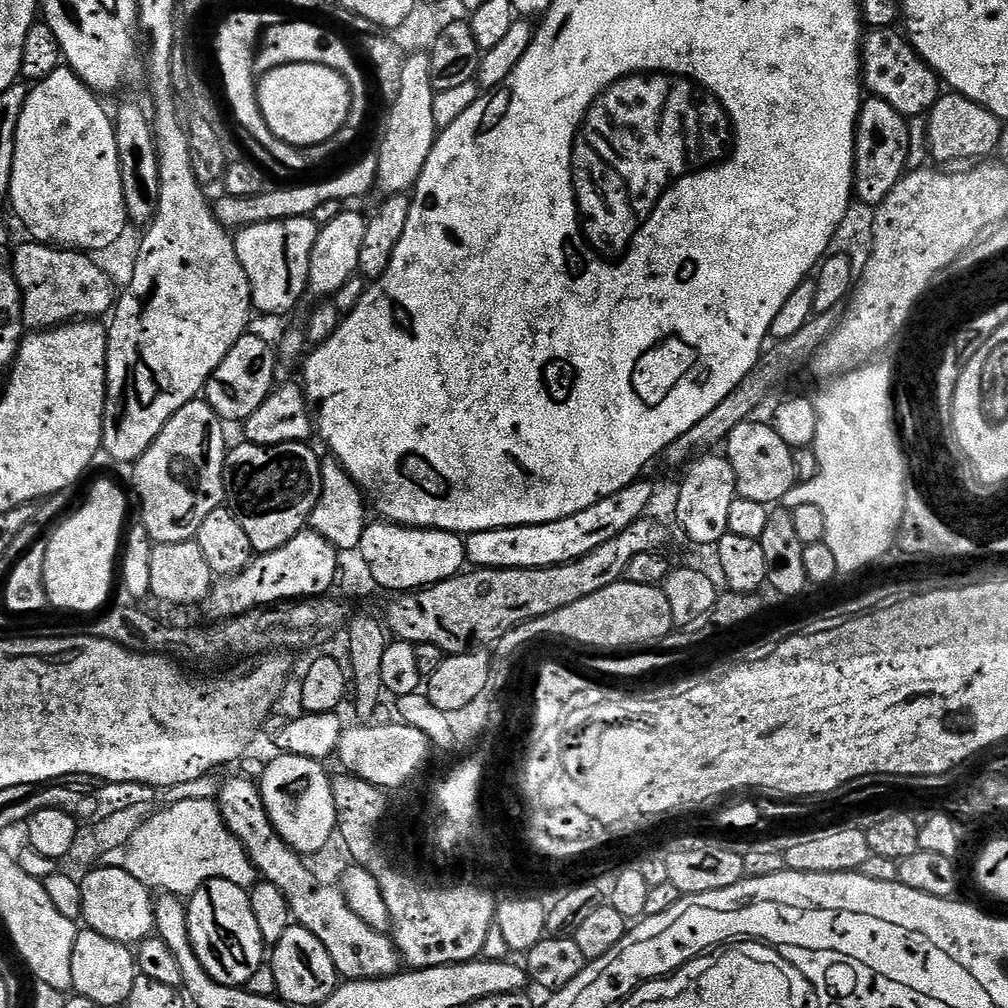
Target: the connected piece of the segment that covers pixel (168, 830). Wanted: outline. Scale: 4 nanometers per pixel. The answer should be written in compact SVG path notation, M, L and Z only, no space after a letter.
M176 800L169 808L150 815L140 823L125 845L102 857L110 868L124 868L153 893L172 892L173 897L191 897L194 889L208 880L234 882L251 889L254 869L246 850L224 824L220 805L212 800Z

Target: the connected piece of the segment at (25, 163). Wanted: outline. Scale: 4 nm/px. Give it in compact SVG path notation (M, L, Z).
M60 66L52 75L44 77L29 91L26 106L22 106L22 118L18 118L18 130L14 138L14 166L8 187L8 200L16 211L17 218L28 227L27 235L39 244L47 244L59 249L75 249L91 254L115 242L129 225L128 208L125 206L125 194L122 190L120 151L117 148L117 139L114 138L115 123L110 112L100 105L100 100L101 97L91 88L87 88L71 68Z

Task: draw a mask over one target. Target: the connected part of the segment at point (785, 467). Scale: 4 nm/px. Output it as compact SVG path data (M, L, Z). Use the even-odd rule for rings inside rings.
M753 418L734 426L726 441L726 455L736 475L737 493L754 502L772 506L783 501L784 495L798 483L792 457L794 450L786 442L782 442L782 438L778 438L771 423L759 424L758 421L759 419Z

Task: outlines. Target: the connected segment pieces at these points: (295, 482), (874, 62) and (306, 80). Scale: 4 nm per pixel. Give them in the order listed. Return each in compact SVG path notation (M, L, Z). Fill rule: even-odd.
M240 442L240 445L229 451L224 463L224 490L227 503L233 512L239 516L246 534L250 538L250 546L253 553L263 554L273 552L290 538L305 531L309 527L312 512L316 508L318 499L318 481L320 478L321 457L307 443L303 444L279 444L278 446L258 446Z
M872 30L867 33L866 40L862 48L862 80L867 91L869 88L872 91L869 93L877 100L890 102L890 106L906 118L923 117L931 112L942 95L942 81L935 70L896 30Z
M282 64L258 80L260 113L273 136L283 144L309 148L339 137L352 109L352 91L342 74L321 64Z

